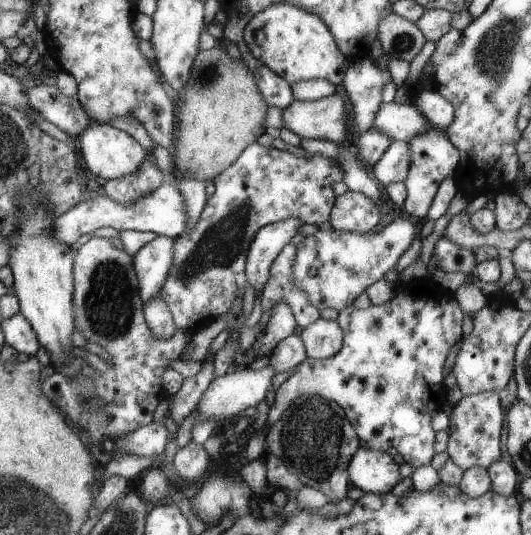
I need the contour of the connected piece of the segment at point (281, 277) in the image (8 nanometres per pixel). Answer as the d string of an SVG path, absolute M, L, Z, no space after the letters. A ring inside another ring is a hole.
M287 243L273 259L268 270L268 282L264 284L260 296L260 307L263 310L270 309L277 302L283 301L291 309L296 326L304 329L317 320L319 312L309 304L308 296L302 289L297 288L294 281L291 267L295 251L296 246Z

